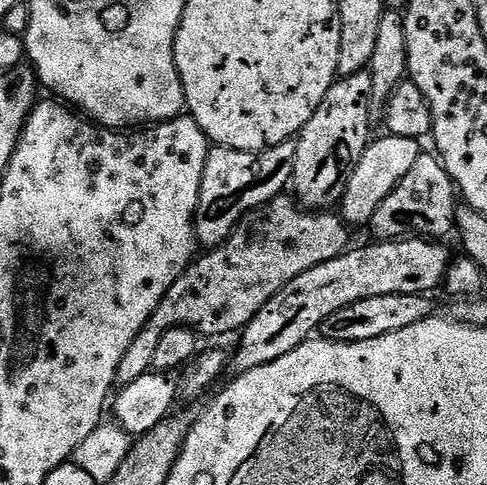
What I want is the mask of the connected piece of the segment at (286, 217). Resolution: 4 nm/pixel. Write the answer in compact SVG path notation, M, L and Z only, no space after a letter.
M286 193L250 212L238 222L221 247L207 250L203 259L195 258L172 289L168 289L136 341L132 341L128 353L124 353L118 383L125 385L136 381L136 377L144 377L152 368L152 357L160 337L177 327L197 328L202 311L206 311L208 334L241 332L288 281L300 277L300 273L308 273L308 269L316 269L316 265L324 261L332 261L347 250L351 246L350 234L351 228L341 214L307 211Z

